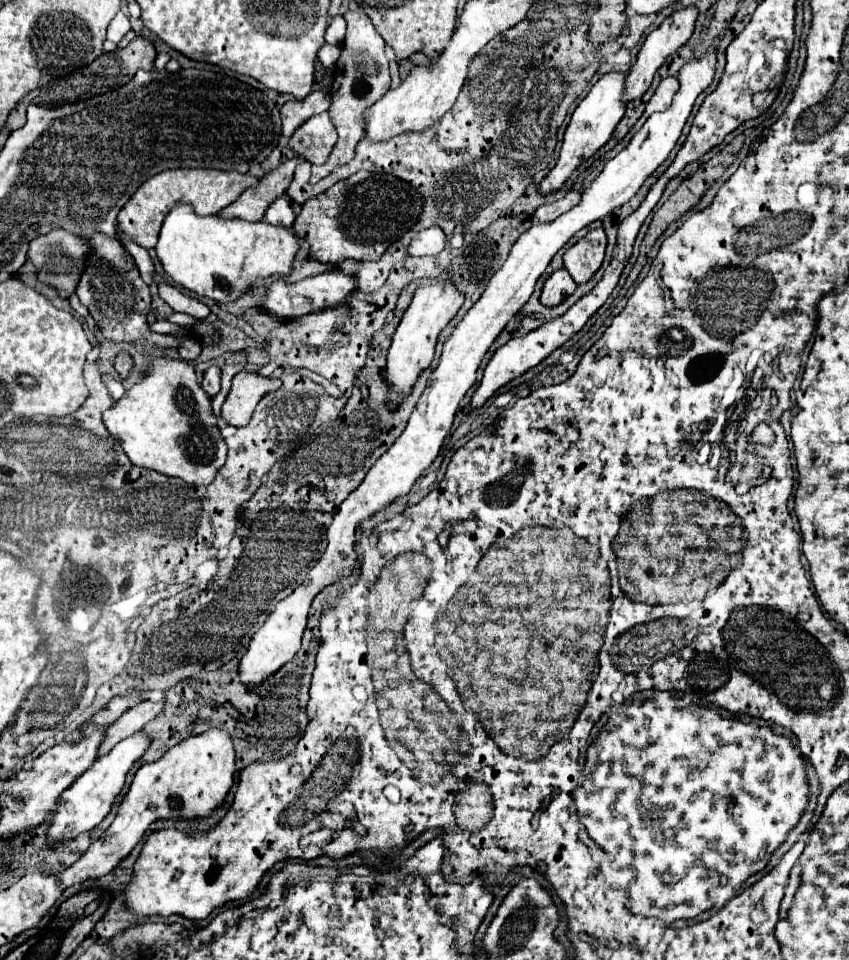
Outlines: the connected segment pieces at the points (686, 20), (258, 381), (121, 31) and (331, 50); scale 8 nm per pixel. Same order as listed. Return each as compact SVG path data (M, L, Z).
M690 5L690 7L686 7L686 9L680 9L680 11L674 11L672 15L664 17L662 25L646 37L644 45L642 45L640 51L638 51L636 63L634 63L632 69L630 69L628 81L626 81L626 99L628 99L628 101L632 101L632 99L636 99L636 97L642 97L642 93L644 93L644 91L648 89L648 85L652 83L652 77L654 77L654 73L658 71L658 67L664 63L664 59L666 59L668 55L672 55L678 47L682 47L684 41L690 39L692 31L694 31L696 17L698 17L698 9L696 9L694 5Z
M240 371L232 379L230 393L222 405L222 419L234 427L248 425L258 401L268 391L274 391L280 385L282 385L280 379L270 379L270 377L262 377L258 373Z
M118 11L116 17L112 19L110 27L108 27L108 39L114 41L114 43L120 43L120 39L122 39L128 31L130 31L130 21L128 21L128 17L126 17L122 11Z
M326 43L324 49L318 51L318 59L320 59L320 63L322 63L326 69L330 69L332 65L336 65L340 53L342 53L342 47L340 47L340 45L328 45L328 43Z

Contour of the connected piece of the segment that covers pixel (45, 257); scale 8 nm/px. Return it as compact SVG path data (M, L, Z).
M52 229L46 235L38 235L28 249L28 257L30 261L36 265L40 281L50 283L56 287L56 291L60 293L60 297L68 297L74 293L74 287L82 275L84 269L84 257L88 255L88 245L84 245L84 241L76 235L72 235L66 229Z

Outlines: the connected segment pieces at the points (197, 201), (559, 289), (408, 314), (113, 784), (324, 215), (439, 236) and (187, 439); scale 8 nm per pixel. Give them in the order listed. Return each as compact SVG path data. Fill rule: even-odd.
M172 169L150 177L140 189L128 199L124 209L118 213L120 229L132 237L144 249L152 249L158 241L160 225L168 211L178 203L190 203L198 215L216 215L230 203L234 203L248 187L256 185L258 179L250 173L238 171L216 171L216 169Z
M562 267L562 269L554 271L554 273L546 279L544 289L542 289L542 295L540 295L540 301L542 301L542 305L554 307L554 305L558 305L564 297L568 297L574 289L576 289L576 281L572 281L570 273Z
M436 281L430 285L420 285L412 297L410 307L404 311L404 317L394 333L390 351L388 351L388 365L386 365L386 379L390 385L388 405L396 407L416 383L422 369L426 369L434 357L434 347L438 341L438 333L448 325L448 321L458 313L464 303L464 293L452 285L452 281Z
M144 731L134 733L132 737L120 741L118 745L114 745L110 749L110 753L100 755L90 769L86 769L60 797L58 809L54 811L54 817L50 821L50 829L48 829L48 843L62 843L68 841L84 831L92 831L112 809L116 797L120 795L120 791L126 785L126 775L132 769L132 765L148 751L148 745L152 741L148 739L148 735Z
M358 171L350 175L348 179L338 181L332 185L328 191L308 199L302 205L302 211L298 213L292 229L298 237L306 239L310 243L310 257L320 259L320 263L330 263L338 265L346 259L356 259L356 261L378 261L382 253L386 251L388 245L398 241L418 219L422 209L422 197L404 181L400 181L394 175L384 175L384 173L368 173L368 171Z
M430 227L430 229L424 229L420 231L412 241L410 245L406 247L408 255L436 255L444 249L444 243L446 243L446 235L440 227Z
M146 355L146 369L140 375L140 381L126 389L126 393L112 403L110 409L102 413L104 425L108 433L120 441L128 459L146 469L154 469L168 477L180 477L192 485L208 485L212 477L216 477L218 469L226 461L226 443L220 437L220 429L216 425L216 415L210 407L210 395L196 381L196 371L190 361L180 361L172 357L152 357Z

